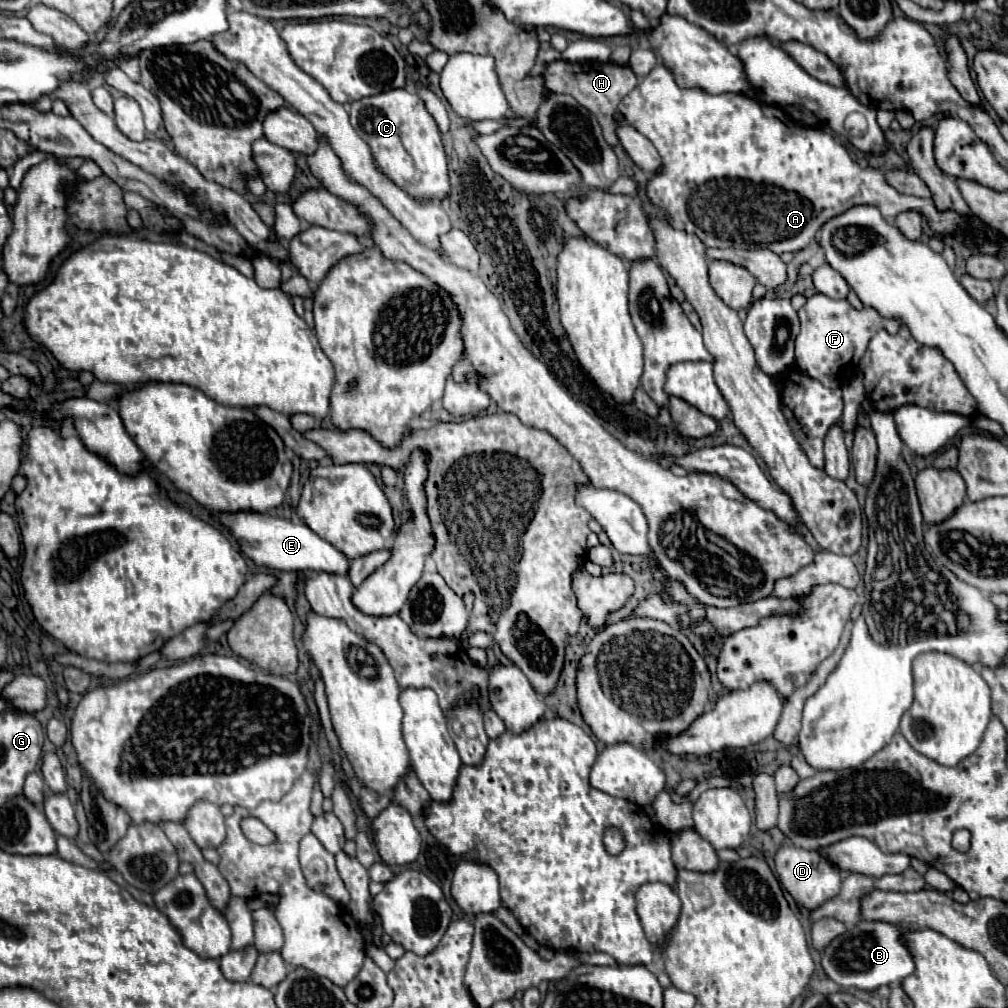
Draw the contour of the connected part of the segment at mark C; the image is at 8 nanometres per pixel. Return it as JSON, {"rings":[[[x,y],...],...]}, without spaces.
{"rings":[[[392,89],[352,101],[350,123],[354,131],[368,143],[376,167],[408,195],[424,201],[442,201],[450,197],[450,179],[440,131],[416,93],[408,89]]]}

